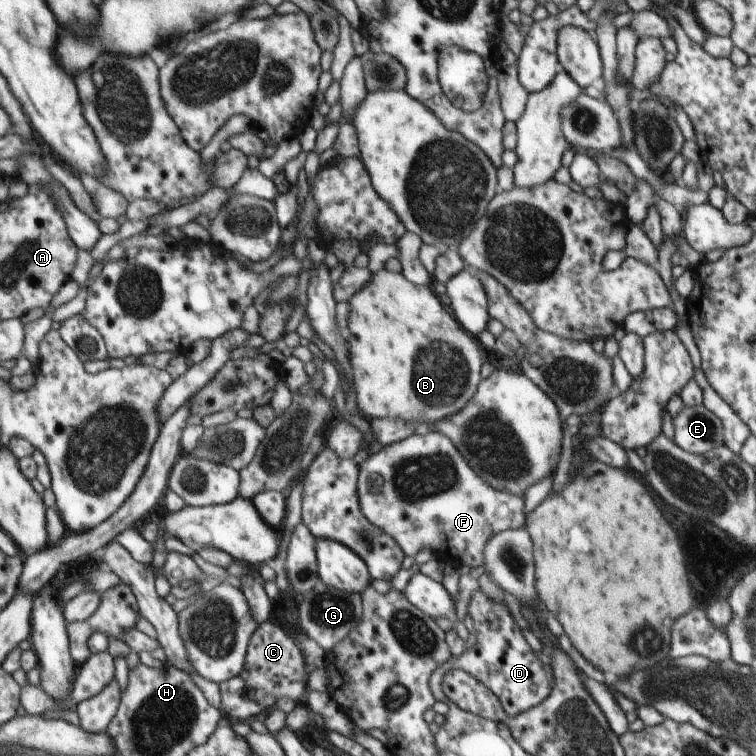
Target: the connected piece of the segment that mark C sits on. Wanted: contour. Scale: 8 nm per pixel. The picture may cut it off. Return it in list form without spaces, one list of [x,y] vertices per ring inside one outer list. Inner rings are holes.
[[[272,620],[260,623],[249,640],[246,660],[240,674],[219,684],[221,710],[230,718],[242,721],[272,708],[282,697],[297,702],[304,700],[309,674],[303,652],[292,636]]]

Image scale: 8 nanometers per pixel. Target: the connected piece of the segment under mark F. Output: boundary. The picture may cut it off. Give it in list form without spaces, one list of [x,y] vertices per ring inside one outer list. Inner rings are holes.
[[[419,431],[410,435],[404,440],[390,443],[384,446],[380,452],[371,455],[368,460],[359,464],[359,477],[358,477],[358,498],[359,503],[364,515],[378,528],[387,532],[402,548],[404,554],[414,558],[422,548],[430,548],[435,554],[435,557],[442,560],[446,564],[454,567],[466,566],[482,566],[484,560],[484,549],[487,541],[489,541],[495,534],[508,529],[517,529],[525,526],[525,512],[524,498],[513,495],[512,493],[505,493],[490,486],[482,477],[478,476],[471,468],[470,465],[462,458],[461,452],[454,446],[454,443],[442,433],[436,431]]]

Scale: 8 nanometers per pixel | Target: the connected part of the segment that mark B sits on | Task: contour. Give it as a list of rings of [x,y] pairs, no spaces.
[[[386,267],[372,274],[371,279],[360,290],[357,290],[347,302],[350,305],[350,311],[348,314],[348,326],[345,331],[345,340],[347,341],[349,363],[351,364],[351,378],[357,393],[359,414],[368,420],[383,418],[404,419],[406,422],[418,424],[436,423],[438,419],[451,417],[455,412],[460,411],[474,396],[482,380],[480,369],[485,360],[485,349],[478,339],[464,330],[457,320],[454,320],[452,314],[448,314],[444,310],[444,306],[440,303],[432,285],[414,284],[401,272],[390,272]]]

